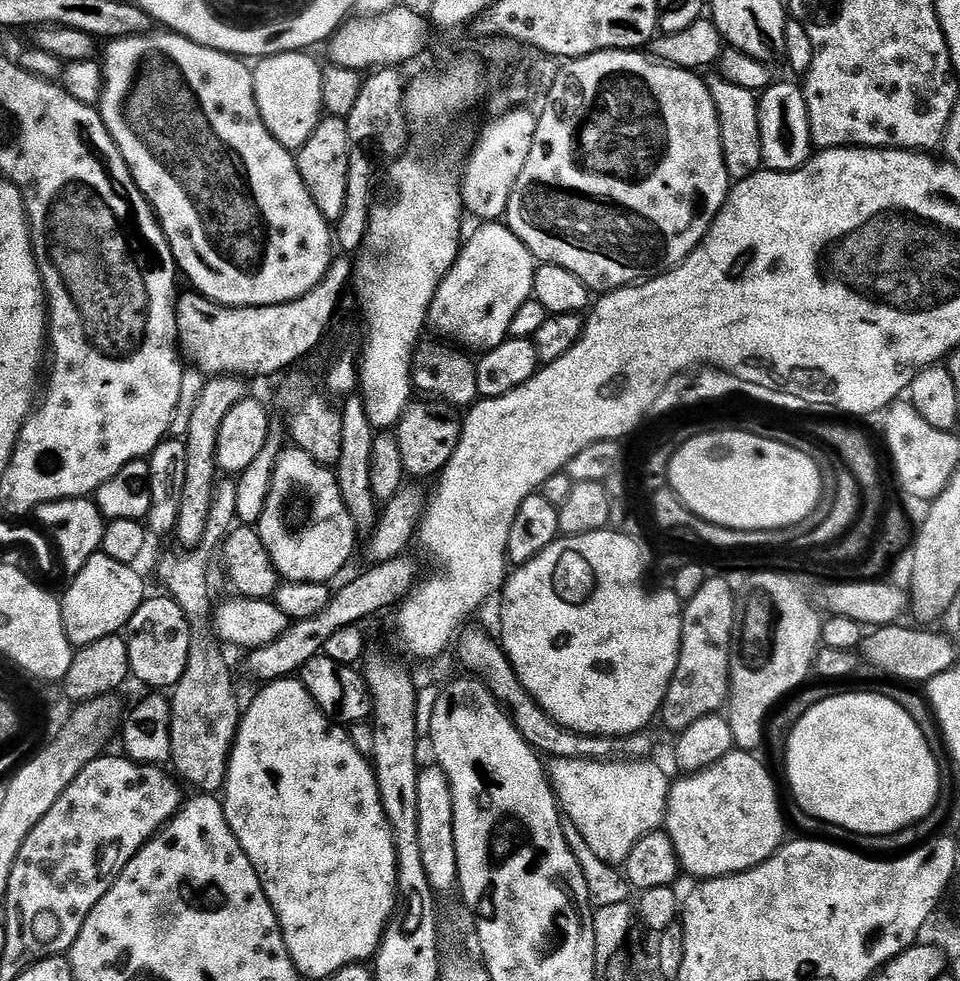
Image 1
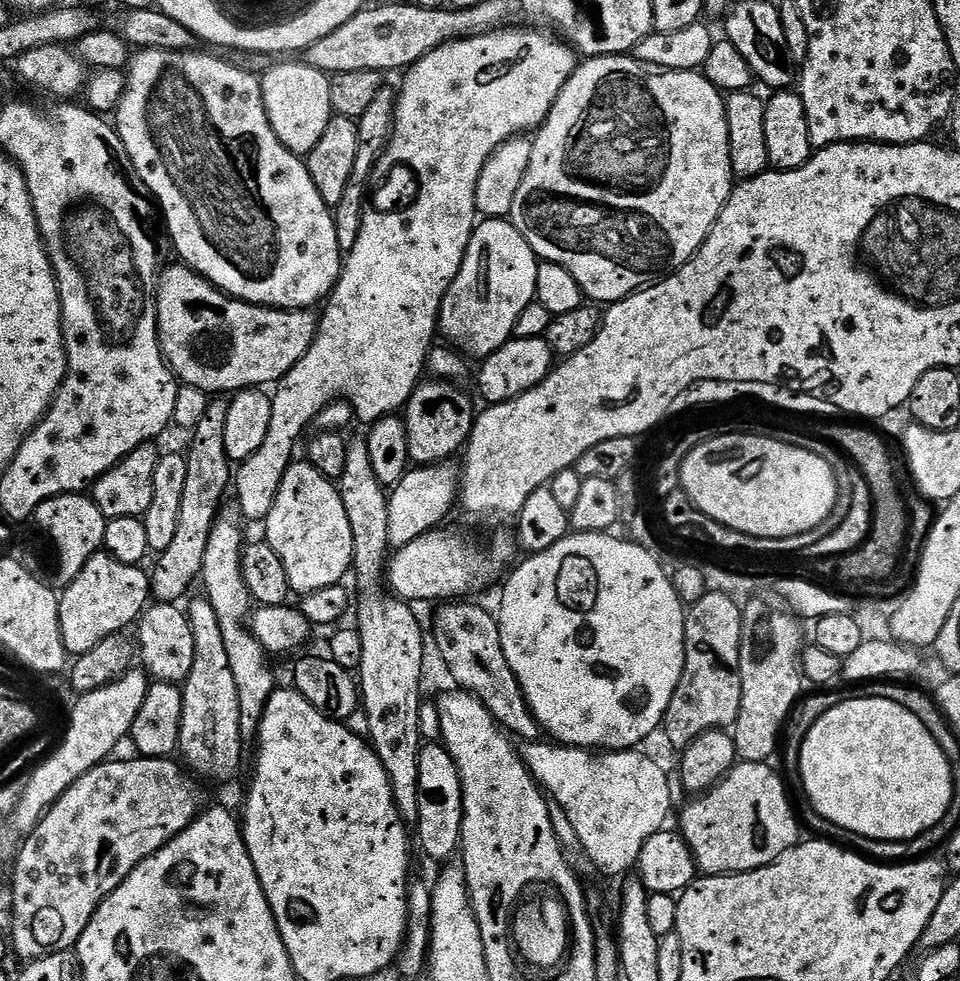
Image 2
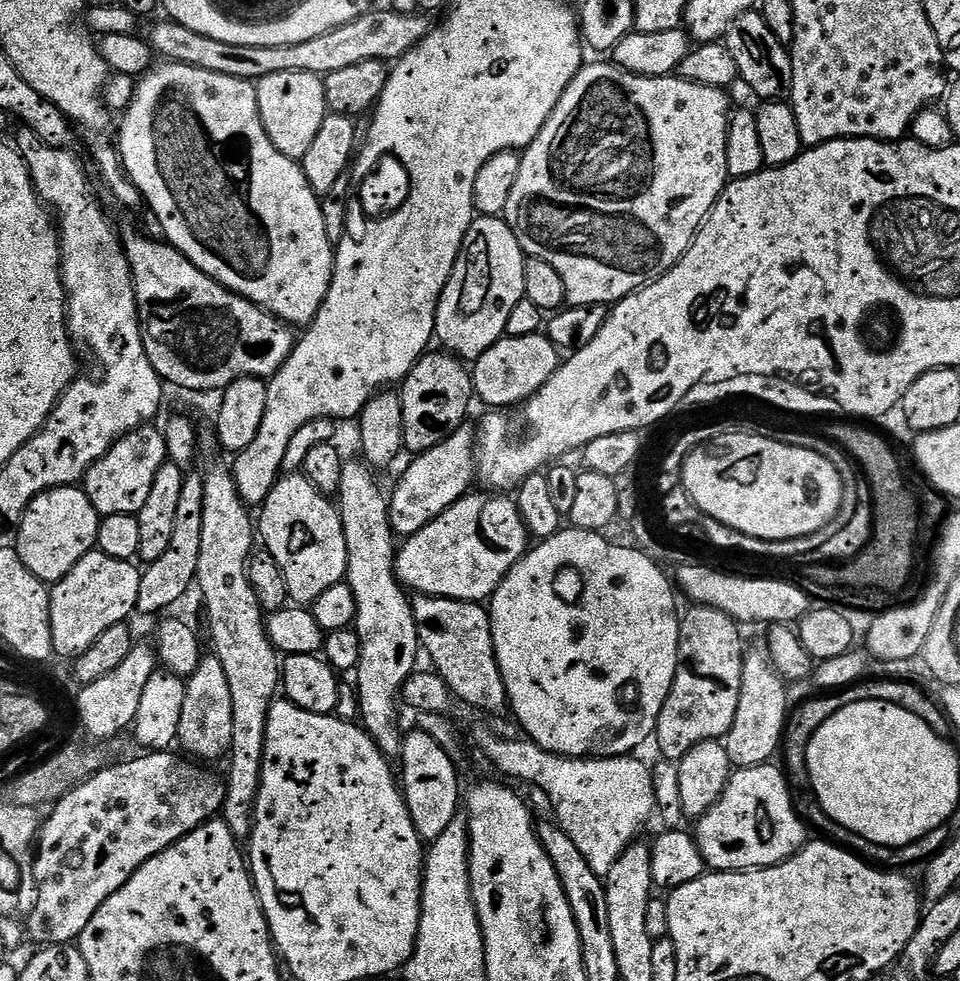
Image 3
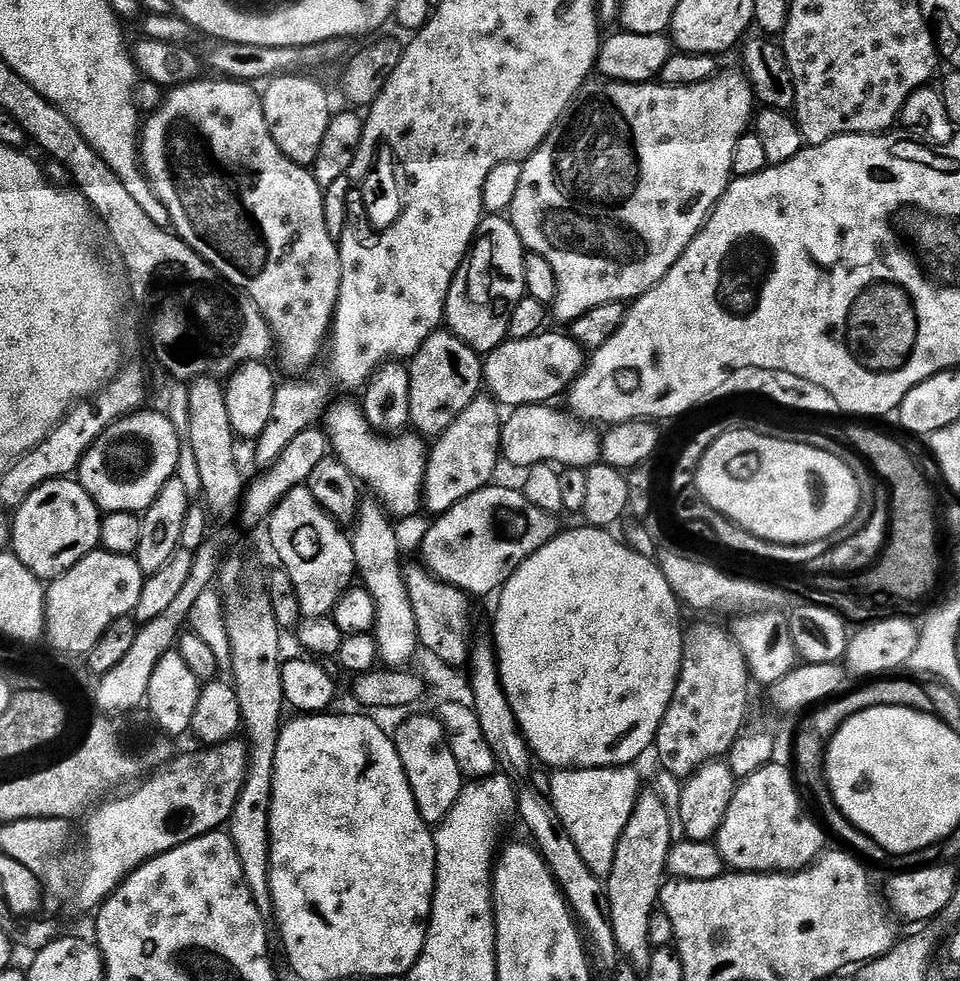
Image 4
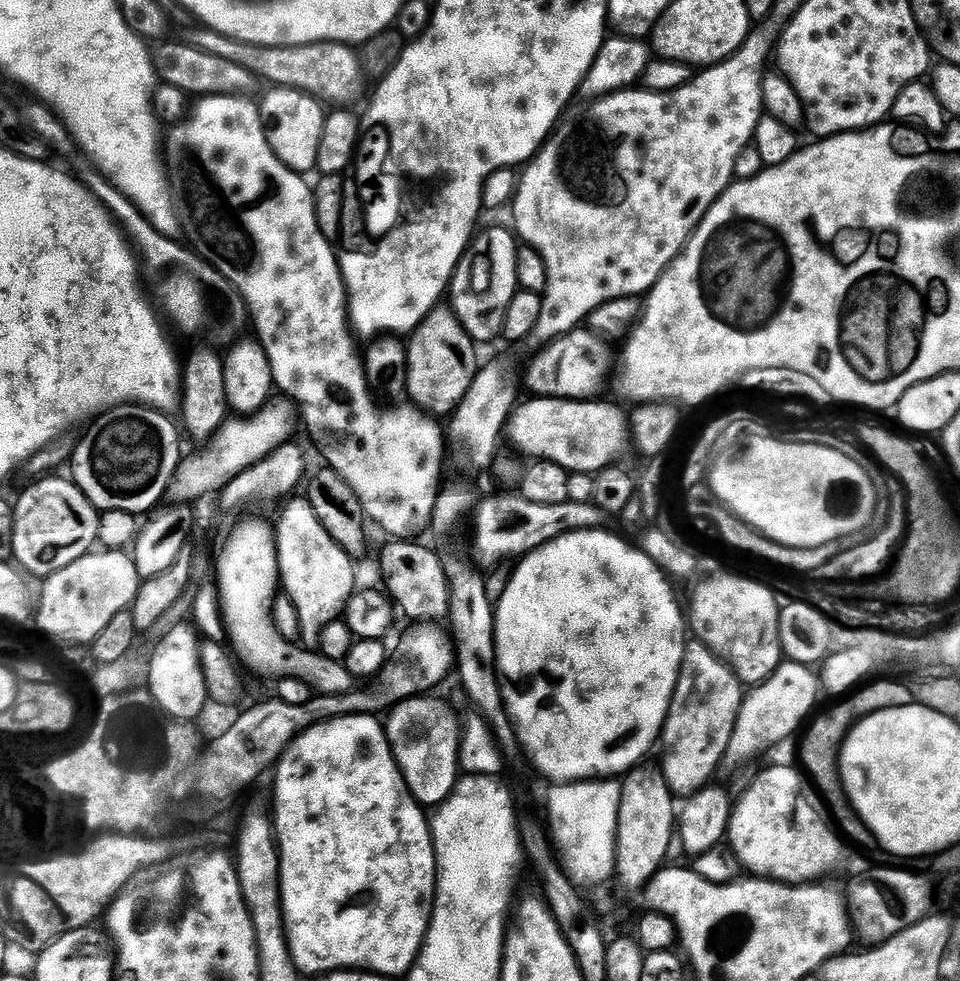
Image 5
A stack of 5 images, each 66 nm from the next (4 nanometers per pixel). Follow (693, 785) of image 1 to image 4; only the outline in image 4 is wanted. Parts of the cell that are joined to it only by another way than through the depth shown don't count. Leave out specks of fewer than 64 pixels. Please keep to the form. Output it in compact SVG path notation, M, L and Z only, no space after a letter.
M779 762L768 764L753 776L743 777L739 781L729 809L726 810L720 831L714 837L716 849L722 854L725 865L737 873L763 872L767 874L770 872L799 872L801 868L807 868L808 865L813 864L825 851L826 832L815 819L812 821L804 813L805 801L802 796L802 801L800 801L799 795L801 796L801 793L798 791L798 784L793 773L789 769L787 772Z

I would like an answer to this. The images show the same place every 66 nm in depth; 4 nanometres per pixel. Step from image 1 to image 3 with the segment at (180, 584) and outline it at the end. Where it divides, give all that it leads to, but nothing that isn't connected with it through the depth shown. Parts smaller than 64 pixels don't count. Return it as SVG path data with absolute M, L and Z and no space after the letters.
M214 654L205 655L200 659L198 669L187 679L182 708L182 718L179 719L179 743L190 752L189 755L203 760L216 760L231 751L234 734L233 703L231 701L230 682L222 668L221 660Z

